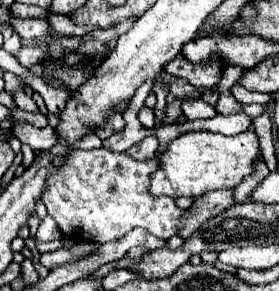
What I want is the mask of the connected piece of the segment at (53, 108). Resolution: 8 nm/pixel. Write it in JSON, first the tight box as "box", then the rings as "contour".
{"box":[29,76,71,114],"contour":[[[29,76],[29,86],[41,94],[41,98],[45,100],[45,106],[49,110],[49,114],[57,114],[65,108],[65,102],[67,98],[71,96],[71,92],[59,92],[59,90],[53,90],[49,86],[43,86],[45,82],[43,80],[33,80],[33,76]]]}

